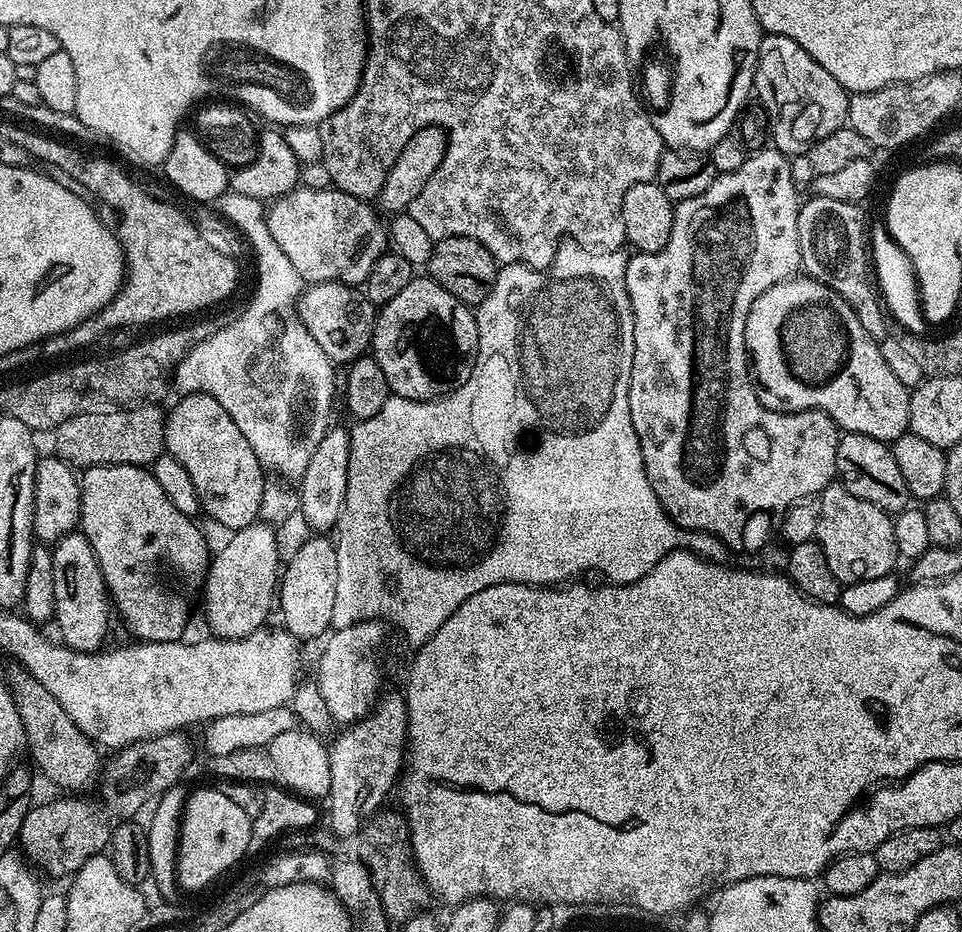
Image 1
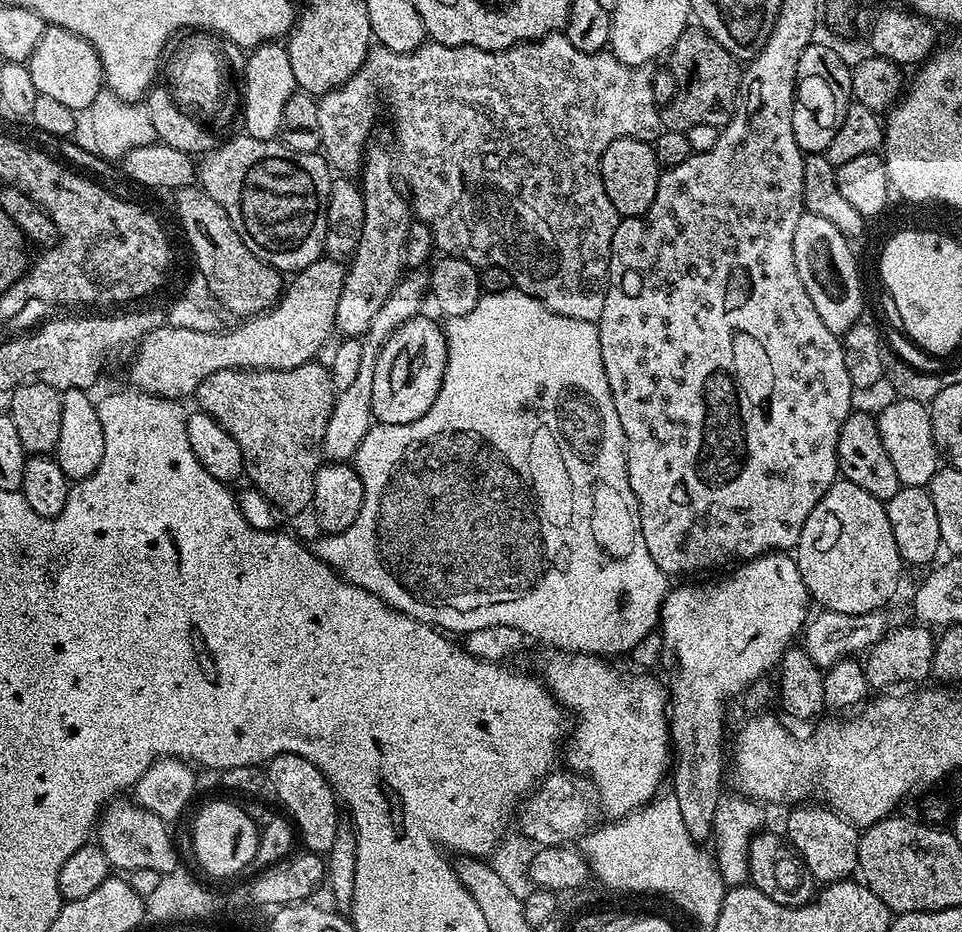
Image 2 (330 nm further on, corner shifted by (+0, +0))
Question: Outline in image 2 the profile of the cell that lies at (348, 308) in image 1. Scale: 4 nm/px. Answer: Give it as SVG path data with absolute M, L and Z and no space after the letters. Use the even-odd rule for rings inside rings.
M199 186L175 189L176 216L180 219L180 228L188 239L188 248L196 259L196 268L204 275L208 283L207 291L214 297L215 303L225 313L233 312L236 318L258 316L268 311L282 295L281 273L262 262L238 238L226 210L210 198Z

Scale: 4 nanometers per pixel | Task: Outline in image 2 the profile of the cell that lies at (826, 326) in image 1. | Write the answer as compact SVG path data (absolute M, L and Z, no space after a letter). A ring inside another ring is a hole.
M896 398L893 401L893 404L886 405L878 412L876 425L882 434L882 446L886 446L886 454L890 454L890 462L903 487L925 487L942 464L942 456L937 449L932 429L932 413L925 405L913 400Z

